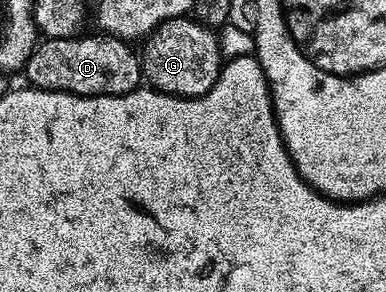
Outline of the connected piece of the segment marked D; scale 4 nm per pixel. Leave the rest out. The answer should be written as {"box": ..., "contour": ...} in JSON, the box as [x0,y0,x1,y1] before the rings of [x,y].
{"box":[25,34,144,96],"contour":[[[106,34],[83,35],[40,39],[25,65],[26,83],[46,92],[71,92],[74,96],[124,96],[140,87],[144,79],[141,56],[128,41]]]}

